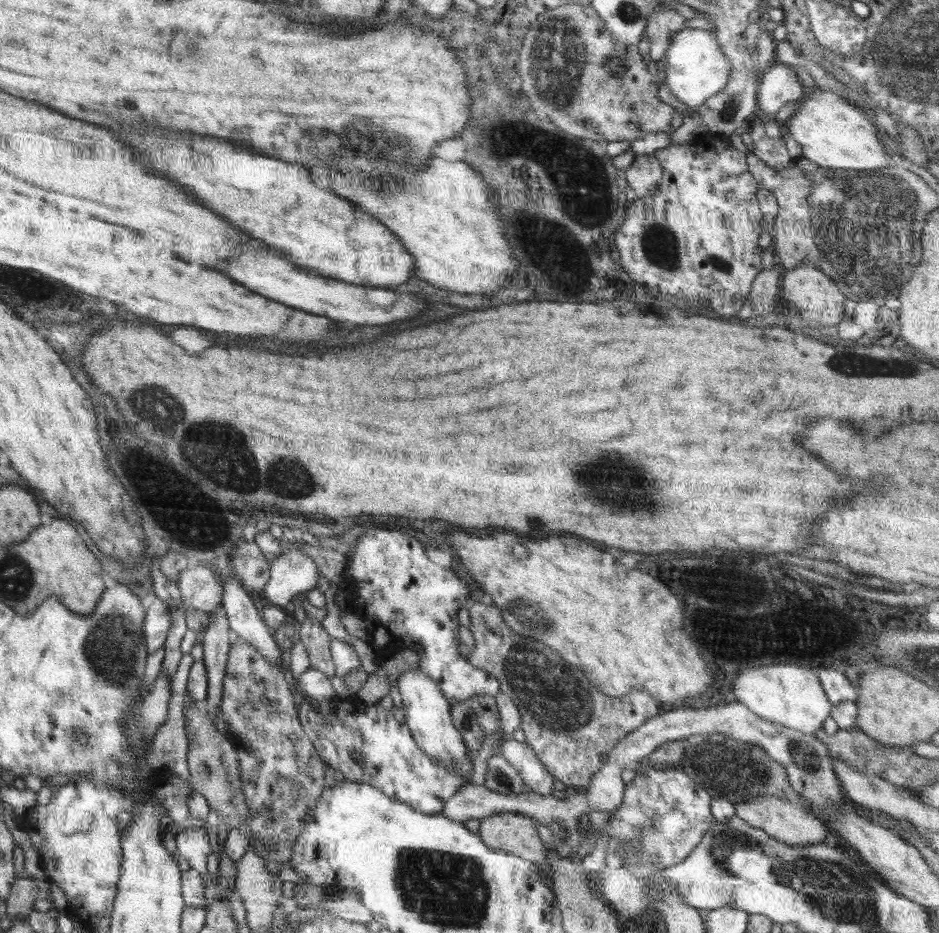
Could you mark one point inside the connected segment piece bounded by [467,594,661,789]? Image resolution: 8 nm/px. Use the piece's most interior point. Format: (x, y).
(571, 727)

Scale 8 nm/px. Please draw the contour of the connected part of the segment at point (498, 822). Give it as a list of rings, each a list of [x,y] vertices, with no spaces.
[[[504,811],[481,819],[479,835],[485,845],[537,865],[547,858],[547,849],[532,823],[532,817],[522,813]]]

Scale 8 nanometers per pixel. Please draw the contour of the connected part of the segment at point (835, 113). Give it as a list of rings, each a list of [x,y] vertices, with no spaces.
[[[815,88],[815,92],[804,97],[796,114],[784,124],[784,130],[785,137],[794,138],[802,147],[802,156],[813,160],[820,167],[863,171],[902,162],[883,151],[878,135],[885,135],[874,125],[871,115],[862,113],[855,105],[829,90]]]

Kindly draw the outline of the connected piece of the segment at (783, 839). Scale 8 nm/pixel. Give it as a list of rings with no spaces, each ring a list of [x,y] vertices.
[[[759,796],[735,804],[735,815],[751,824],[754,828],[764,830],[771,839],[789,845],[811,845],[824,842],[829,827],[812,812],[790,801],[775,796]]]

